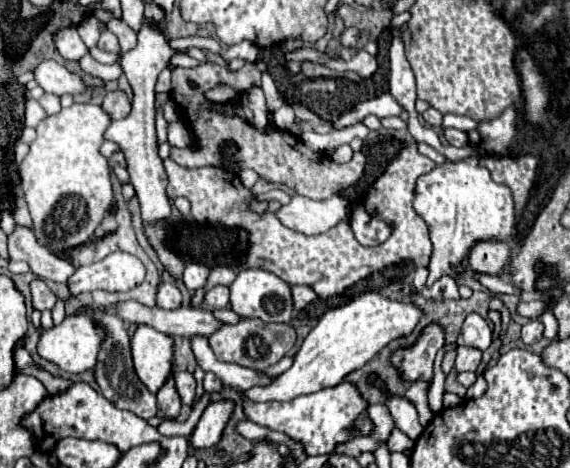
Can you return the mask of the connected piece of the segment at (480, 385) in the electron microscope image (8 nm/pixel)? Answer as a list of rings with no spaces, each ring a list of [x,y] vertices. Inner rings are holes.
[[[477,373],[477,381],[467,389],[467,399],[477,399],[477,397],[481,397],[481,395],[485,393],[485,389],[487,389],[487,381],[485,381],[483,373]]]

